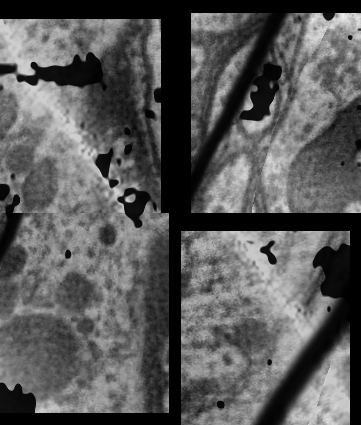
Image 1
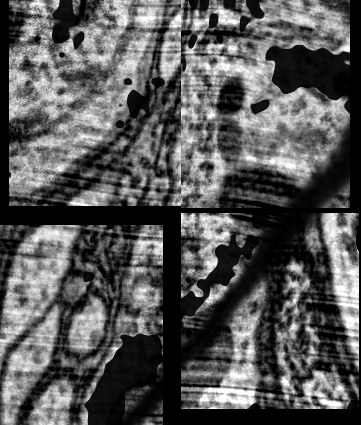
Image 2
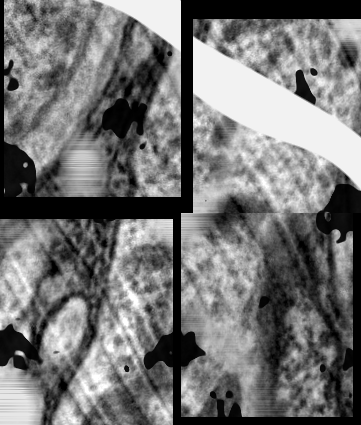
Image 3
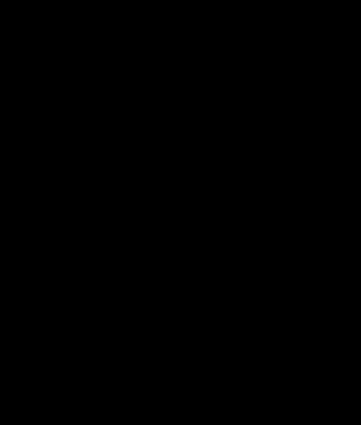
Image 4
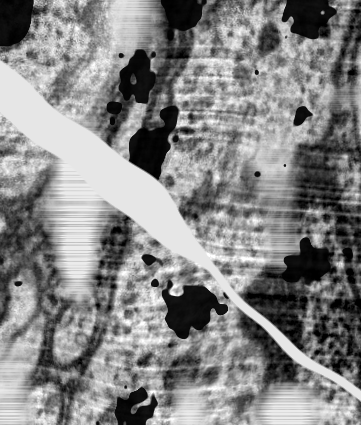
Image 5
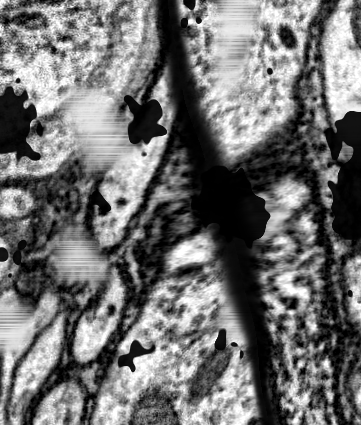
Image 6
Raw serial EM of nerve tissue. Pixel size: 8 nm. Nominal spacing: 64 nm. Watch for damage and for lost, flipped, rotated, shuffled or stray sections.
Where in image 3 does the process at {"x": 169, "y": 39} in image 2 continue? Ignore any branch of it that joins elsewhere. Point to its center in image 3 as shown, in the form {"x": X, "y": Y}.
{"x": 143, "y": 37}

